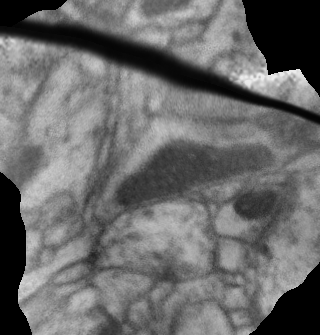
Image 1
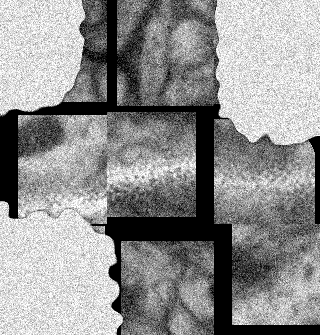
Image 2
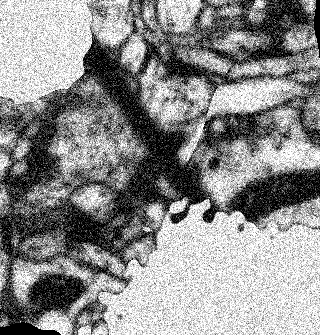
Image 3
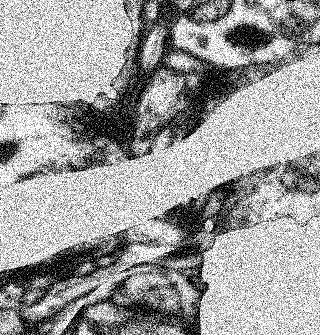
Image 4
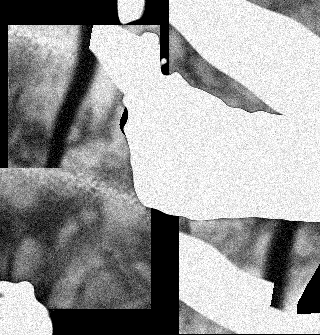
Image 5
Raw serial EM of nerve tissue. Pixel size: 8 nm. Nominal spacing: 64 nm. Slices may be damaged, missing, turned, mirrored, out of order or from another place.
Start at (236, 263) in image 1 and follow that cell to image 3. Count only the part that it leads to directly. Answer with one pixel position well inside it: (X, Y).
(134, 51)

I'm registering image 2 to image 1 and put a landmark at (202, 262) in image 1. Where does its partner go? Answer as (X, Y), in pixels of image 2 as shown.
(157, 315)

